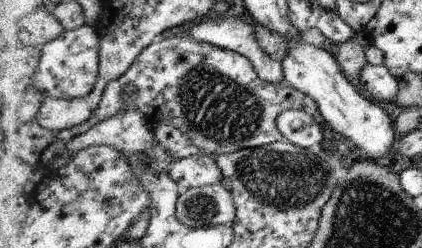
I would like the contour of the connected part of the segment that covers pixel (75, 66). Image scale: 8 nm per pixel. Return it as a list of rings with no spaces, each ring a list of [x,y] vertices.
[[[93,22],[76,30],[65,31],[61,37],[43,47],[40,70],[28,82],[45,97],[75,99],[88,96],[98,84],[103,39],[97,34]]]

